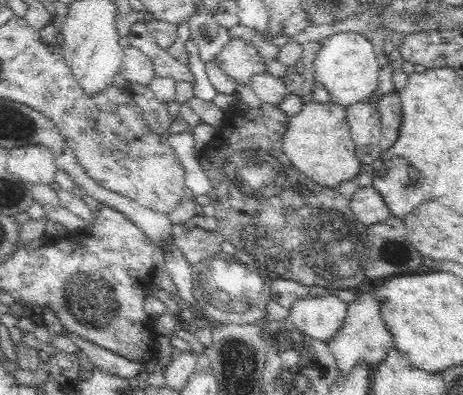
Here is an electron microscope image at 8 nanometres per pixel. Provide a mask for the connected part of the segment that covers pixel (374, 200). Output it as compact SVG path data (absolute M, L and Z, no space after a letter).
M362 187L349 199L349 207L367 228L391 218L390 210L374 187Z

